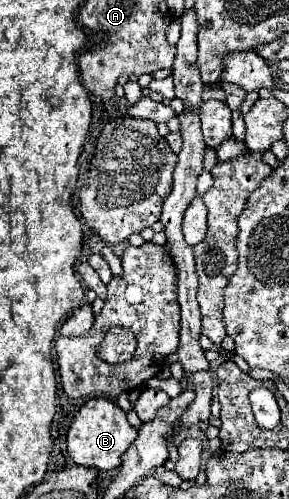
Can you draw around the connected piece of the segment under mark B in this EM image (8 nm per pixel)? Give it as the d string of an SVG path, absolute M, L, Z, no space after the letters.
M93 398L79 410L67 432L67 452L71 460L79 466L107 472L121 466L121 456L131 448L135 438L137 430L127 422L125 412L117 404L107 398Z

